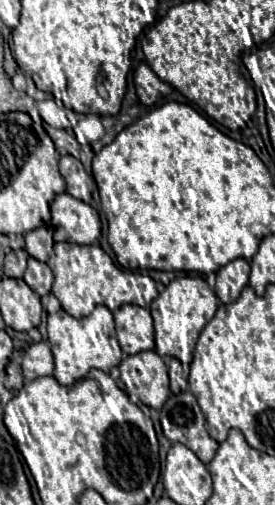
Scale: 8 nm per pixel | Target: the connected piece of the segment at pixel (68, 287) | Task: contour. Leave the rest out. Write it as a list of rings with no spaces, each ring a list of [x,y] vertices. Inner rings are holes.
[[[70,242],[54,244],[54,254],[50,256],[48,266],[54,272],[52,294],[74,318],[88,316],[98,304],[108,306],[108,310],[116,310],[122,304],[146,308],[159,295],[156,282],[149,275],[123,270],[100,246],[78,246]]]

